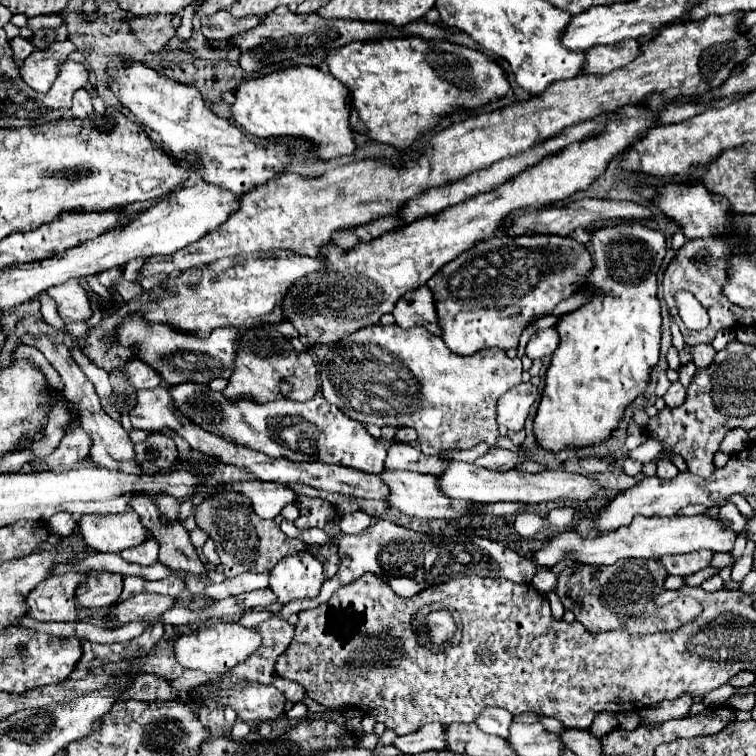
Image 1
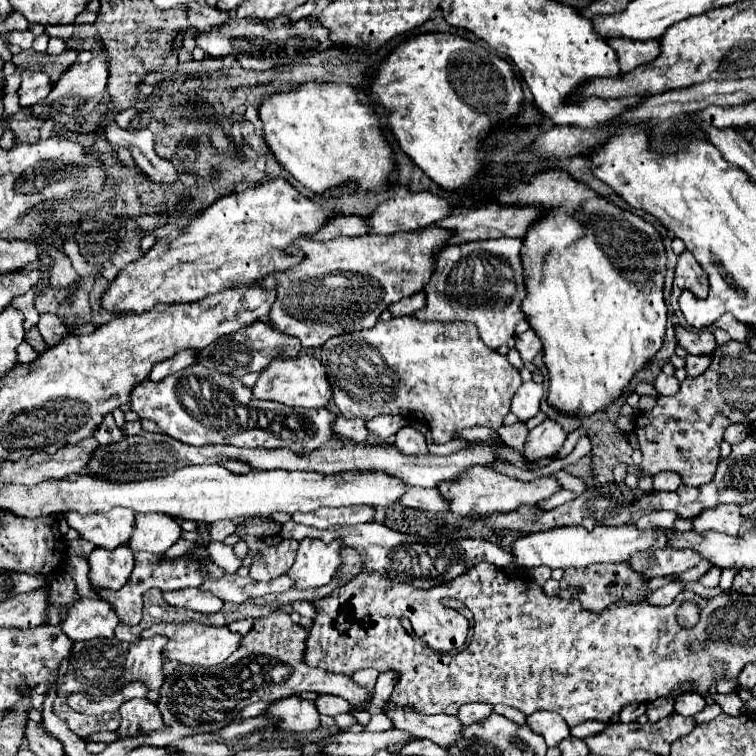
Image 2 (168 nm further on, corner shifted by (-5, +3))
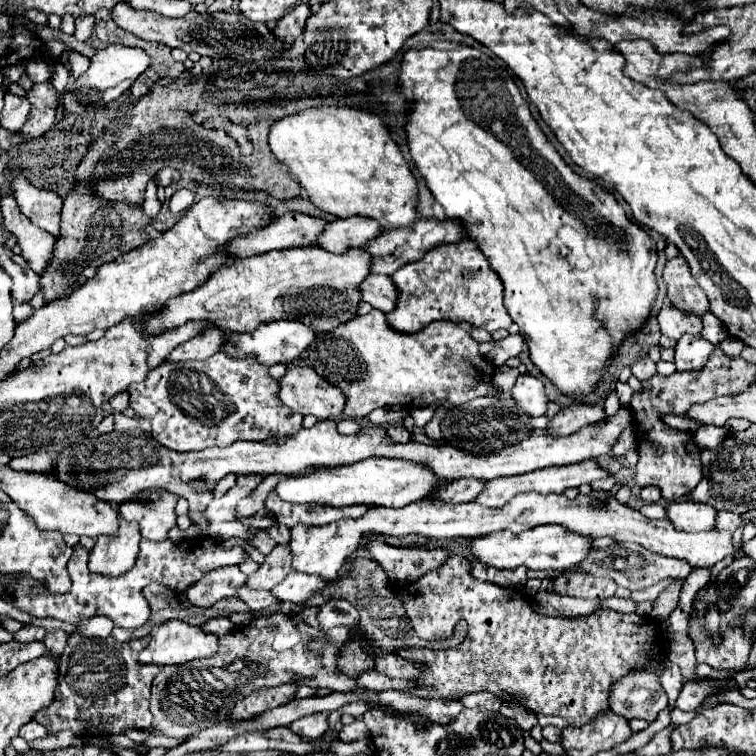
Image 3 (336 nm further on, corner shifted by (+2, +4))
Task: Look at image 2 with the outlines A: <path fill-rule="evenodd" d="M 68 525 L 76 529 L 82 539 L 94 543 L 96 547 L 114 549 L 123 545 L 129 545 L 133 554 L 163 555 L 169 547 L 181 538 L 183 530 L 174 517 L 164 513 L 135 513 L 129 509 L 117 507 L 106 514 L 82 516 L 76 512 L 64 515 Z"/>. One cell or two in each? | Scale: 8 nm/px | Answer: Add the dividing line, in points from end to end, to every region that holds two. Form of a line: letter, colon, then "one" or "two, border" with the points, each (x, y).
A: two, border (135, 514), (133, 530), (127, 544)

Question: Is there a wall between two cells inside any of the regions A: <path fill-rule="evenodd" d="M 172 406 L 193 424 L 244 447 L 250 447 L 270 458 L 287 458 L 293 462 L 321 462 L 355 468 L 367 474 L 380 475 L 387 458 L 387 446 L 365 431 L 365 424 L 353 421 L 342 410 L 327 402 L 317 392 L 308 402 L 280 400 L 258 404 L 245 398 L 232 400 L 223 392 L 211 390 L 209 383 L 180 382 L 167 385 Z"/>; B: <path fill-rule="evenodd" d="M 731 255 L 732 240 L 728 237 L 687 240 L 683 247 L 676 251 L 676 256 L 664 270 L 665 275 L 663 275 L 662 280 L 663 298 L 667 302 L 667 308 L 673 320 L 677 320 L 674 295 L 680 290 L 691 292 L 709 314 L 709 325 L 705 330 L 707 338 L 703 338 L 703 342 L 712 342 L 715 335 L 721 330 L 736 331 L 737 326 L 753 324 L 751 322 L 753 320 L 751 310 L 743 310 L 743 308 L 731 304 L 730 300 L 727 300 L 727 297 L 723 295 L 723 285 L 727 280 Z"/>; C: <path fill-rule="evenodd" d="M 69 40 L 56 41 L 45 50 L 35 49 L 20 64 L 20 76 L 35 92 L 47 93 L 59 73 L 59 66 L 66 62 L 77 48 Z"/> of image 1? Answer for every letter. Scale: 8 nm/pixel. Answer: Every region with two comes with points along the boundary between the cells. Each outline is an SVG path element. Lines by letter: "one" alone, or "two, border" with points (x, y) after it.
A: one
B: one
C: one

